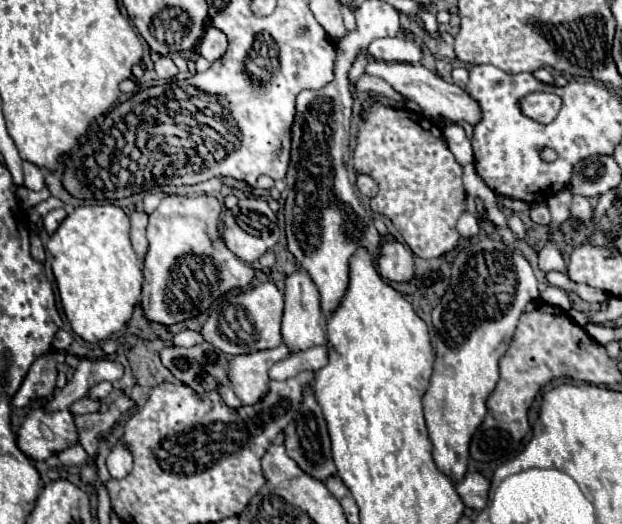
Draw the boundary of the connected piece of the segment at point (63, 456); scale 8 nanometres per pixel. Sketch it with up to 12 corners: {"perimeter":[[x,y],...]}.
{"perimeter":[[80,445],[58,453],[66,467],[84,463],[84,449]]}

